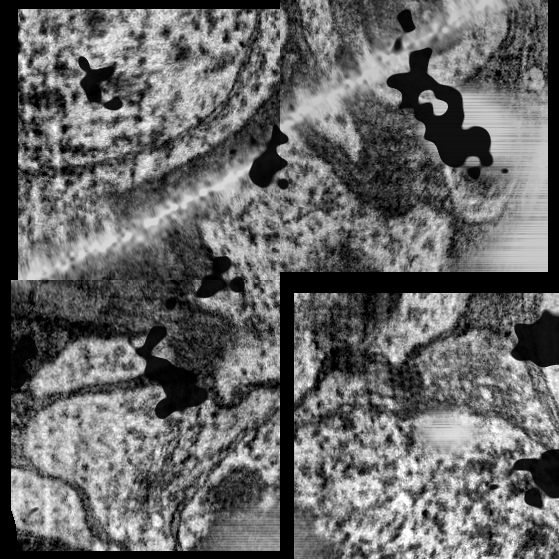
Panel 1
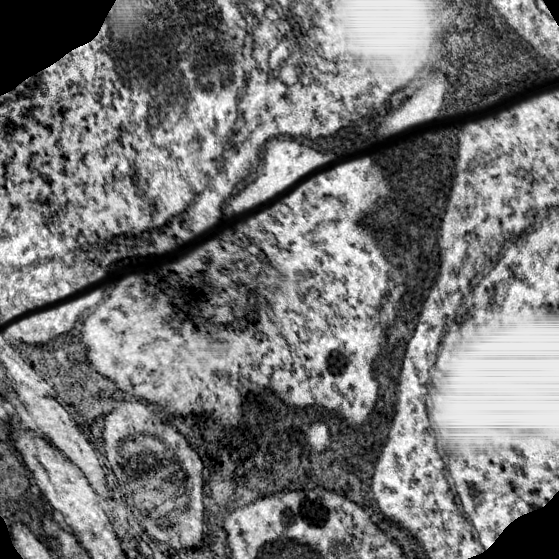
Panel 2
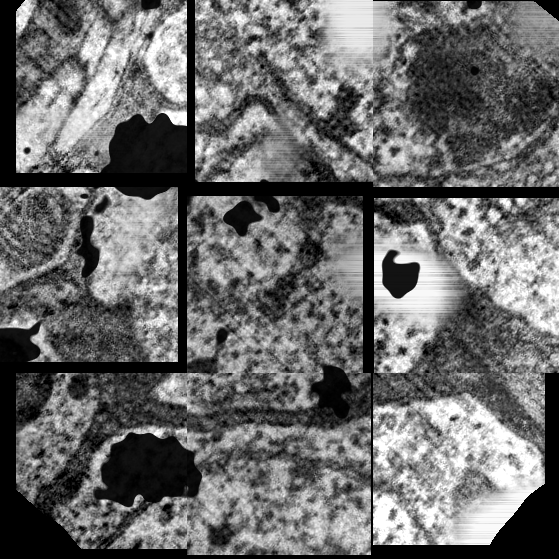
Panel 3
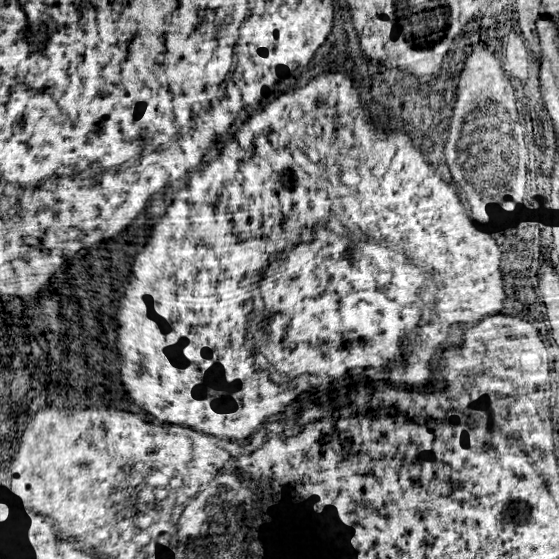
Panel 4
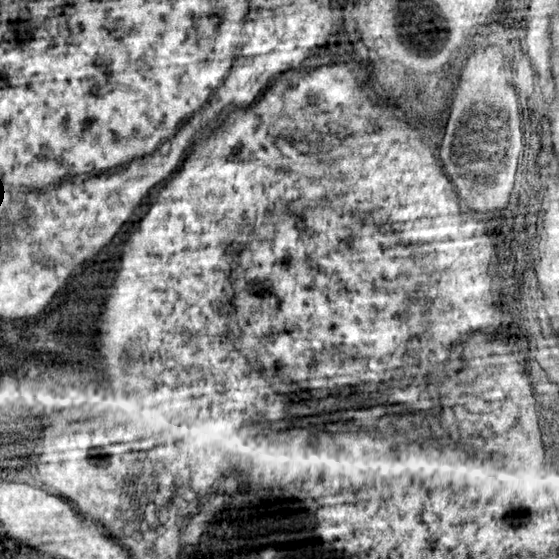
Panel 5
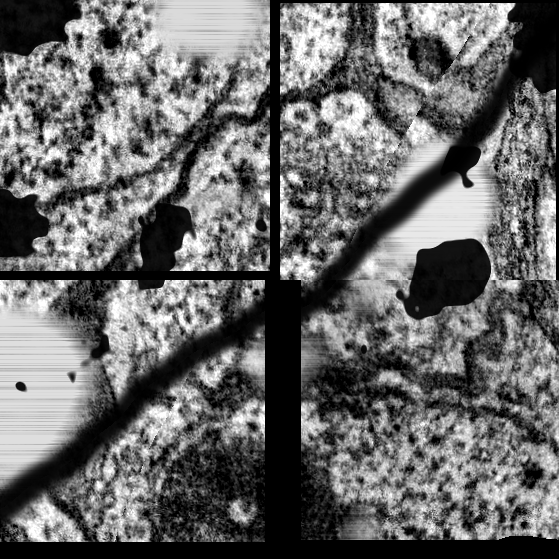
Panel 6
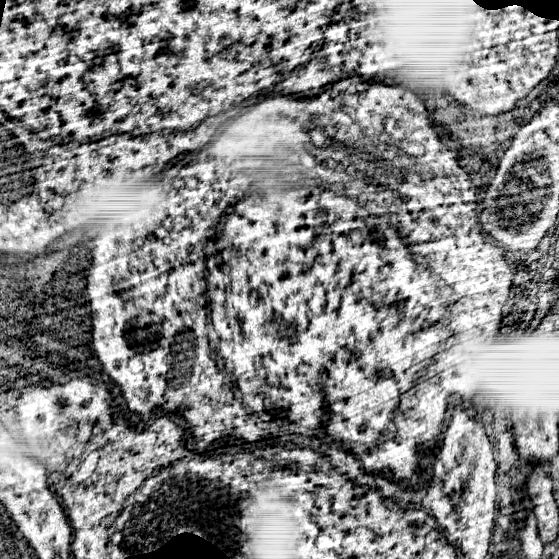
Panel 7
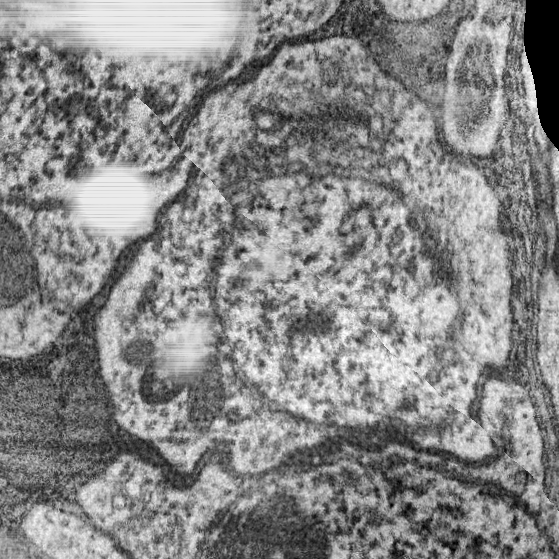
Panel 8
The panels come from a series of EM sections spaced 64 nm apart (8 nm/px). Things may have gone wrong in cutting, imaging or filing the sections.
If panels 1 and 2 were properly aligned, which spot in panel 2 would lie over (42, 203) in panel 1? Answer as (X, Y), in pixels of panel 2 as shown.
(522, 186)

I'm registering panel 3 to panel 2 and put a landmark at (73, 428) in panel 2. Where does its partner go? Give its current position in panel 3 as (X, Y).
(79, 137)

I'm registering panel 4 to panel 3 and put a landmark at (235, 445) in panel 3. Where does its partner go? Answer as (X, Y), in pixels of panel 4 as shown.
(212, 116)

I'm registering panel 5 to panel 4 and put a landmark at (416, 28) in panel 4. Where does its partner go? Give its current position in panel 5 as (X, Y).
(414, 36)

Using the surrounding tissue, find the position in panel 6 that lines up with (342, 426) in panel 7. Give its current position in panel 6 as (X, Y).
(394, 351)

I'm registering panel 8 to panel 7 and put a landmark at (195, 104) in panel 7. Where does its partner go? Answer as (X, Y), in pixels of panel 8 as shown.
(163, 140)

